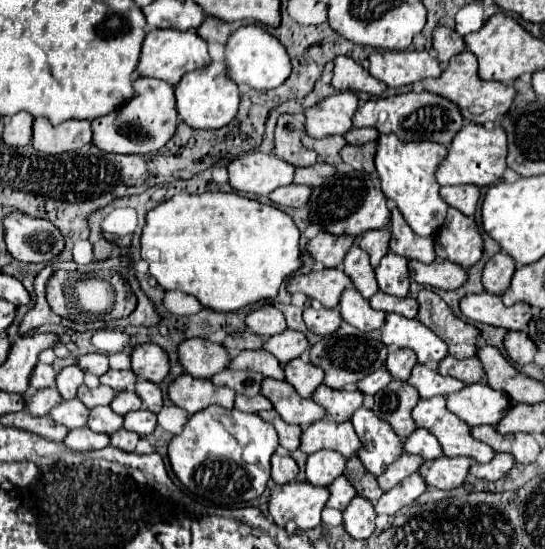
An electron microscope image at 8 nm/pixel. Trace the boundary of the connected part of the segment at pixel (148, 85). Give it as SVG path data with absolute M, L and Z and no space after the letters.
M137 77L135 83L135 95L129 103L113 111L113 115L97 117L91 121L93 129L93 145L101 151L109 153L155 153L159 151L175 133L177 127L177 111L175 111L175 95L173 87L159 79L149 77Z

